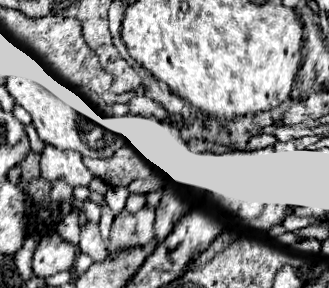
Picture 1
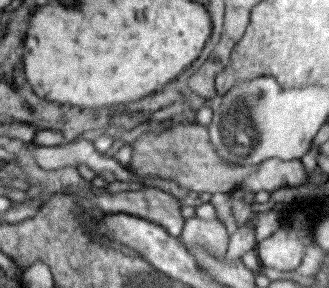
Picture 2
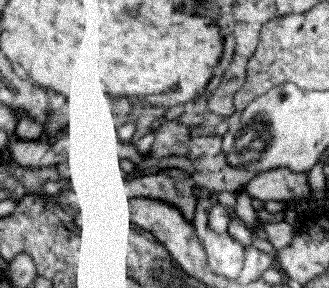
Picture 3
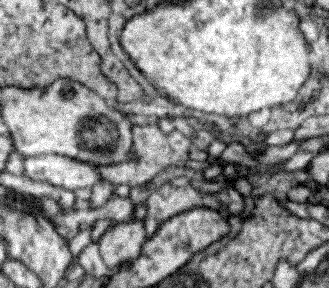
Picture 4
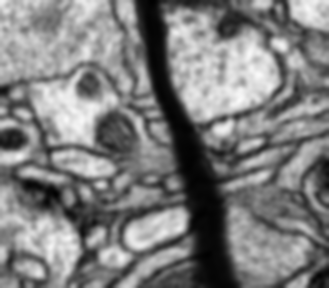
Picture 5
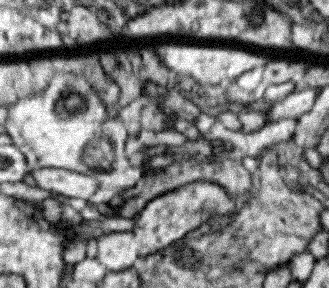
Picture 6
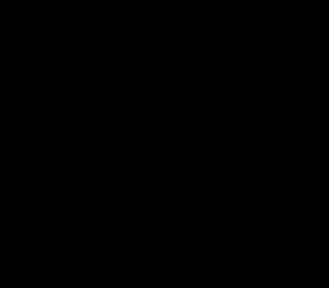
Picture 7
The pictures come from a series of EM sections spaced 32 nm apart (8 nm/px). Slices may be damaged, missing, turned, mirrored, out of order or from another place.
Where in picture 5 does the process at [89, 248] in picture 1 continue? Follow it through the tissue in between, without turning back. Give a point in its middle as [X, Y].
[111, 257]

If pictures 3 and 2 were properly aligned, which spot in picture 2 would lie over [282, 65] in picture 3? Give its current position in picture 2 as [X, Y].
[268, 52]

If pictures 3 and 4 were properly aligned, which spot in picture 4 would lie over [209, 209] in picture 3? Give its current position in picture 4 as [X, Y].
[136, 201]

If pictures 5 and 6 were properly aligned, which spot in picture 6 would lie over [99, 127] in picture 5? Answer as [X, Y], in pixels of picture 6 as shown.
[82, 147]

